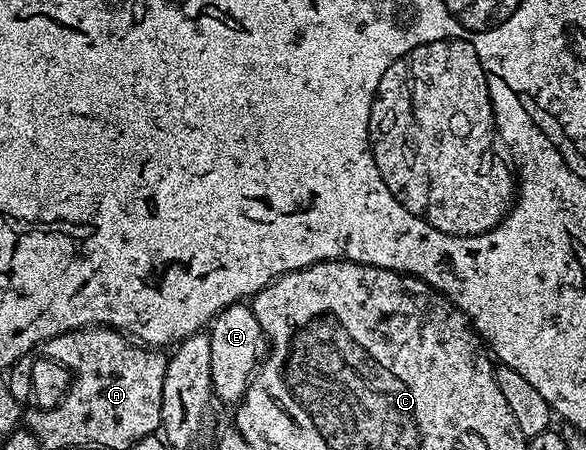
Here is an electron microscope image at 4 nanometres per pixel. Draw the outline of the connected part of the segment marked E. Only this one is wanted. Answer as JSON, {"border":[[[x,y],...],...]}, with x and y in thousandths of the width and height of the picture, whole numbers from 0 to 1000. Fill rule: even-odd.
{"border":[[[403,673],[387,680],[358,716],[357,747],[363,789],[360,862],[365,880],[372,889],[375,882],[381,891],[413,893],[415,880],[422,876],[422,862],[428,858],[430,836],[444,809],[445,787],[452,776],[445,718],[439,718],[439,700],[432,700],[427,676]]]}

